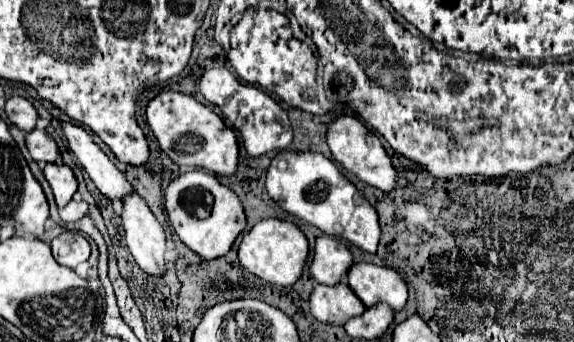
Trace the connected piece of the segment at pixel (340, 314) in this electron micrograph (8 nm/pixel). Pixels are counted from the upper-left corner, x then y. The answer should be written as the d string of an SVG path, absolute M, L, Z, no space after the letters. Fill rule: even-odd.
M316 284L310 296L312 316L324 324L344 326L350 318L360 316L364 310L366 308L360 302L360 298L346 284L336 286Z

